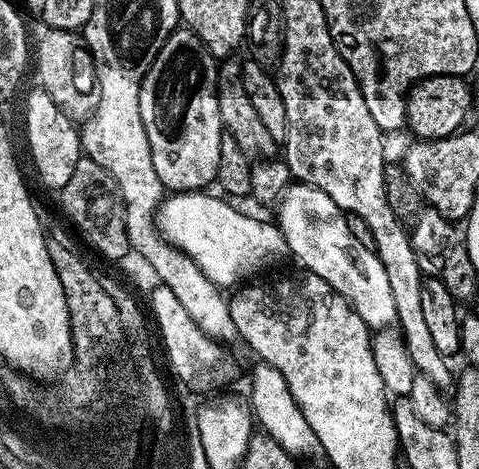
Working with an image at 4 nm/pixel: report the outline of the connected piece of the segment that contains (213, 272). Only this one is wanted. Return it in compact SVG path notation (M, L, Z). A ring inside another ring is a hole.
M182 191L180 193L170 194L168 198L166 198L164 202L162 202L161 206L157 208L157 214L155 218L157 221L157 230L160 231L161 234L164 235L165 238L168 239L174 247L179 248L179 250L181 250L181 252L183 252L185 255L190 255L190 257L192 257L192 259L195 261L195 265L199 265L199 269L203 269L205 276L213 283L216 283L218 287L222 289L232 288L234 285L240 284L242 281L245 281L240 281L240 279L245 279L248 277L248 275L253 275L256 273L256 271L263 270L264 267L273 267L276 265L276 263L281 263L284 261L284 259L287 259L287 256L289 255L289 246L287 245L287 241L283 237L280 226L278 226L276 222L270 221L270 223L264 223L264 221L261 219L252 219L251 216L244 215L244 213L241 211L236 211L236 209L233 208L231 204L224 203L224 201L229 202L224 198L221 198L222 200L216 199L216 197L213 195L205 194L209 193L202 193L201 191Z

